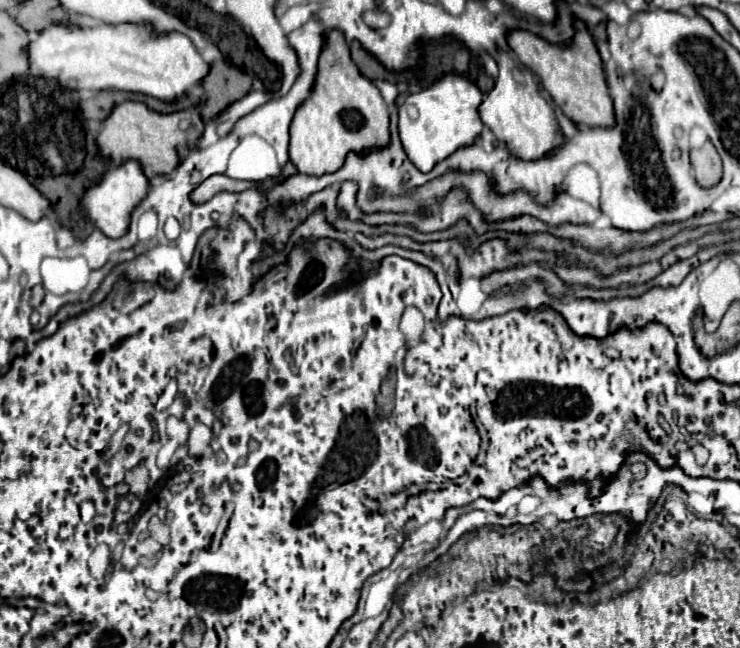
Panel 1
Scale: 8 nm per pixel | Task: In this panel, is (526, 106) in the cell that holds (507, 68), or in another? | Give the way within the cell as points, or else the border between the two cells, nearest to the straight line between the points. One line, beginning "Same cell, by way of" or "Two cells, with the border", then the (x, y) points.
Same cell, by way of (514, 95)

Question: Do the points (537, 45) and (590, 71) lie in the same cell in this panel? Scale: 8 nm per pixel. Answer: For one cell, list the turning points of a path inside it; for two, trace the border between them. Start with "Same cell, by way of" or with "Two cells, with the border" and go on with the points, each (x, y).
Same cell, by way of (563, 67)

